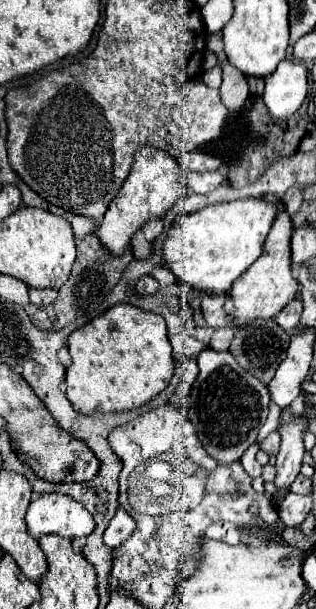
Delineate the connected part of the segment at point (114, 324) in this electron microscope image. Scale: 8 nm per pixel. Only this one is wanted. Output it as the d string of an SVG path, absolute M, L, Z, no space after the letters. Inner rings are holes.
M118 303L68 337L72 363L66 369L66 397L80 413L130 411L162 393L174 373L166 321L128 303Z

